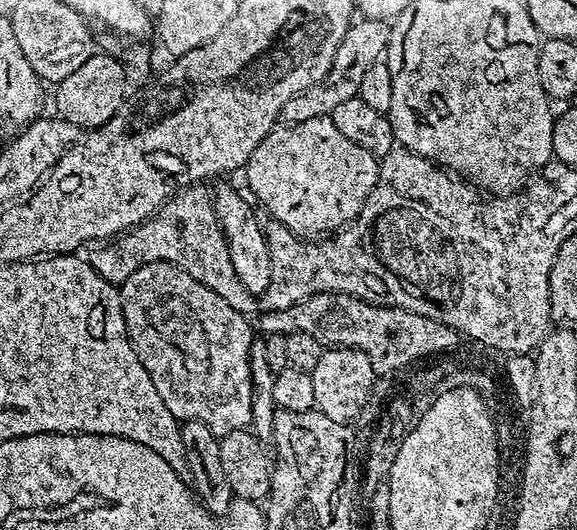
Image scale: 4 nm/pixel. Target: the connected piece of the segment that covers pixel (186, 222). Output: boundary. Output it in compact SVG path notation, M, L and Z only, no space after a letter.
M197 182L181 187L177 191L180 192L177 196L169 195L162 207L150 219L143 220L135 228L115 237L111 242L97 247L100 249L90 256L92 267L102 274L102 278L119 286L126 282L126 278L130 278L130 274L134 274L134 270L147 264L167 260L169 264L177 264L183 272L188 272L190 278L202 282L202 286L214 290L214 294L218 294L218 298L222 298L227 304L234 306L234 310L245 314L252 314L252 311L255 313L258 308L257 297L251 296L246 290L246 286L242 286L238 274L234 274L234 266L230 262L228 240L224 237L224 231L220 229L220 223L212 205L212 193L207 187L205 189L204 187L203 183Z

